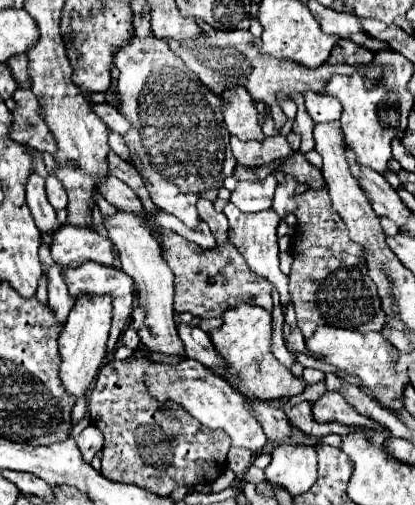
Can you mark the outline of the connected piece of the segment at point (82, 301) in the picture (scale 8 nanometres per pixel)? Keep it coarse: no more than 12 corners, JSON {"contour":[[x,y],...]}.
{"contour":[[110,295],[76,297],[60,379],[82,397],[106,357]]}

